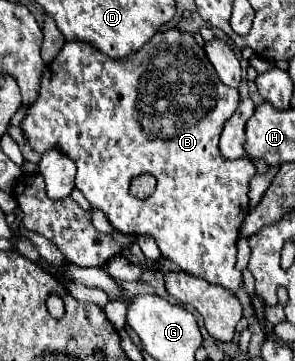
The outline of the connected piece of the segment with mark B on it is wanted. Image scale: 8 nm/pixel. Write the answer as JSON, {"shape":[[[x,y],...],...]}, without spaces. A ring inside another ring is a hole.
{"shape":[[[171,28],[171,30],[167,30],[167,32],[157,32],[157,34],[153,36],[153,40],[149,40],[149,42],[147,42],[141,50],[137,50],[135,54],[131,54],[129,58],[125,58],[125,60],[121,60],[121,62],[111,60],[109,56],[101,54],[99,50],[95,50],[95,48],[93,48],[91,44],[87,44],[87,42],[65,42],[65,46],[63,46],[63,48],[61,48],[61,52],[55,56],[55,60],[53,60],[53,62],[49,62],[49,64],[45,66],[45,70],[43,70],[43,74],[41,74],[41,84],[39,84],[39,96],[37,96],[37,100],[35,100],[33,104],[29,104],[29,106],[27,106],[25,116],[23,116],[23,120],[21,120],[21,130],[23,130],[23,134],[25,134],[27,142],[31,144],[31,148],[33,148],[35,152],[43,154],[43,152],[47,152],[47,150],[51,150],[51,148],[59,148],[65,156],[69,156],[69,158],[75,162],[75,166],[77,166],[77,178],[75,178],[75,186],[77,186],[77,190],[79,190],[79,192],[81,192],[81,194],[83,194],[83,196],[91,202],[91,206],[93,206],[93,208],[97,208],[97,210],[105,212],[105,216],[109,218],[111,226],[113,226],[117,232],[127,234],[127,236],[151,236],[151,238],[155,238],[155,242],[157,242],[157,246],[159,246],[161,254],[163,254],[165,258],[173,260],[175,264],[179,264],[179,268],[181,268],[183,272],[193,274],[193,276],[197,276],[197,278],[205,278],[205,280],[209,280],[209,282],[215,282],[215,284],[221,284],[223,288],[227,288],[227,290],[231,290],[231,292],[235,294],[239,288],[243,288],[243,274],[241,274],[241,270],[237,270],[237,268],[235,268],[235,262],[237,262],[237,238],[239,238],[241,224],[243,224],[243,220],[245,220],[245,216],[247,216],[247,212],[249,212],[247,186],[249,186],[251,176],[257,172],[249,160],[245,160],[245,158],[241,158],[241,160],[227,160],[227,158],[223,158],[223,156],[221,156],[221,152],[219,152],[219,148],[217,148],[217,144],[219,144],[219,136],[221,136],[221,130],[223,130],[223,124],[225,124],[225,120],[229,120],[229,118],[235,114],[237,104],[239,104],[239,92],[237,92],[235,88],[225,86],[225,84],[217,78],[217,74],[215,74],[215,70],[213,70],[213,66],[211,66],[211,62],[209,62],[207,54],[205,54],[205,50],[203,50],[203,48],[195,42],[193,34],[191,34],[191,32],[181,32],[181,30],[177,30],[177,28]],[[141,174],[151,174],[151,176],[155,176],[155,180],[157,180],[157,188],[155,188],[155,192],[153,192],[151,196],[143,198],[143,200],[139,200],[137,196],[133,196],[133,194],[129,192],[131,180],[133,180],[133,178],[137,178],[137,176],[141,176]]]}

